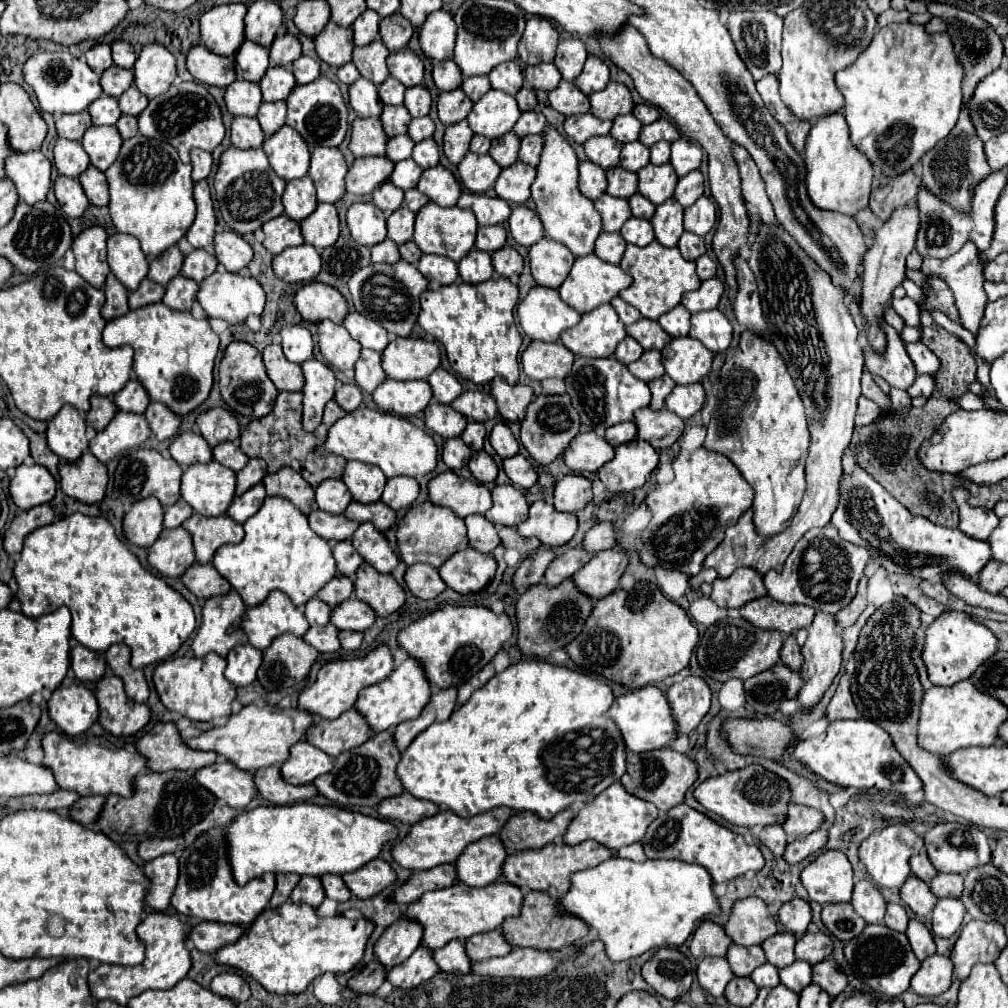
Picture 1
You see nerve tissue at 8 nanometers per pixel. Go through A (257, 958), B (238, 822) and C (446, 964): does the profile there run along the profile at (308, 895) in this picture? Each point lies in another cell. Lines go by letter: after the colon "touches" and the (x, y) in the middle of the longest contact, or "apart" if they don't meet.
A: touches (301, 903)
B: touches (310, 875)
C: apart

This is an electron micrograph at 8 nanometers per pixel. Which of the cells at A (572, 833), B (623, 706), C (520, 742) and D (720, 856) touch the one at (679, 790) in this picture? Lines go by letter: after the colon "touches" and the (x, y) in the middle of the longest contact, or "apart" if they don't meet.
A: touches (638, 797)
B: touches (649, 751)
C: touches (625, 768)
D: touches (670, 808)

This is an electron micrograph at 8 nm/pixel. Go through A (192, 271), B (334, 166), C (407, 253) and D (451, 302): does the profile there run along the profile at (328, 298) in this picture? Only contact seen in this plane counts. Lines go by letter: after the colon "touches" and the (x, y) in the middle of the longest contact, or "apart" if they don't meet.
A: apart
B: apart
C: apart
D: apart

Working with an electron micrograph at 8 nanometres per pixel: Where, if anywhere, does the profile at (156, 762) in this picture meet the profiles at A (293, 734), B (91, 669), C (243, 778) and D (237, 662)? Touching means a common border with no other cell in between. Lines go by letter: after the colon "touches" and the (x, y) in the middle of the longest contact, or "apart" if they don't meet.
A: touches (197, 749)
B: apart
C: touches (205, 764)
D: apart

